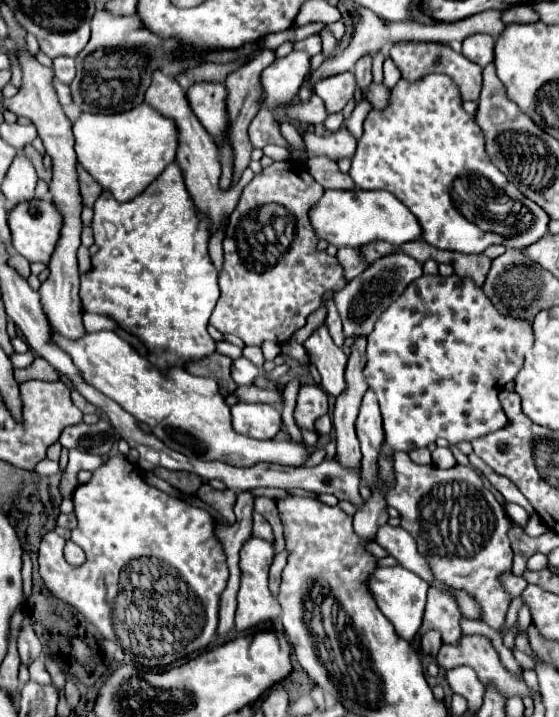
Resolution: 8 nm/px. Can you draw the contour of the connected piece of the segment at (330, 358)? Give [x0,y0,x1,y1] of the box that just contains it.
[304,324,348,396]

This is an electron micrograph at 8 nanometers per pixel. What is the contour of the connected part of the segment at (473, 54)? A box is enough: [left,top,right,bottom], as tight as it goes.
[462,34,494,68]

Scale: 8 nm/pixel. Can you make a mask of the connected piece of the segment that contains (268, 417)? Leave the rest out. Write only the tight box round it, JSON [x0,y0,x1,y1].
[232,402,282,440]

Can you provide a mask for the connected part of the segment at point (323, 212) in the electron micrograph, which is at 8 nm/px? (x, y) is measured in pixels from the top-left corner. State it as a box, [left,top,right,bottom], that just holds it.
[310,188,422,248]

